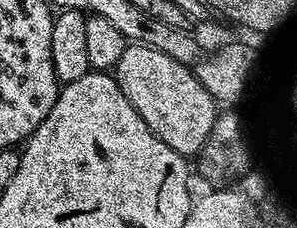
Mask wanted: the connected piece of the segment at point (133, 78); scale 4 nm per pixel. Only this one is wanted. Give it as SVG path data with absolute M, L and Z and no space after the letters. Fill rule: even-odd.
M128 45L113 68L121 92L145 124L169 148L184 156L198 155L217 117L217 103L188 67L157 52L152 46ZM216 109L216 110L215 110Z

